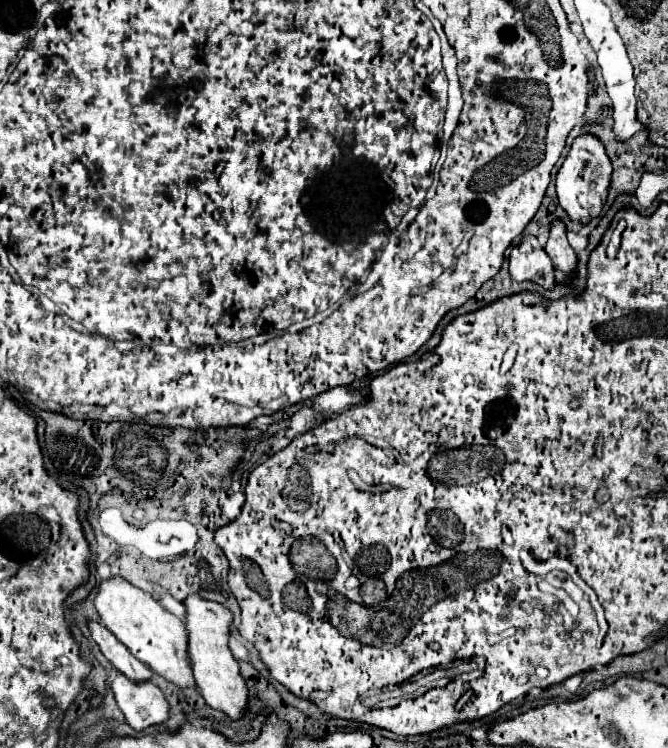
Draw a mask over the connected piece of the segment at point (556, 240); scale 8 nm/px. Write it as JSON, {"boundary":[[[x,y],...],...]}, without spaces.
{"boundary":[[[554,222],[550,228],[550,238],[546,244],[546,254],[552,258],[554,268],[560,270],[562,274],[562,282],[566,282],[566,278],[576,272],[576,264],[578,264],[578,256],[572,250],[572,246],[566,240],[566,228],[562,222]]]}

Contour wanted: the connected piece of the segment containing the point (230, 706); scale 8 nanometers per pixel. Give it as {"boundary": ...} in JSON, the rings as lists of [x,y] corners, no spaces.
{"boundary":[[[190,596],[186,602],[186,630],[190,638],[190,662],[196,678],[196,686],[200,694],[204,696],[206,704],[214,710],[224,712],[228,718],[238,720],[244,716],[244,710],[248,710],[248,686],[246,680],[240,676],[238,662],[234,660],[228,640],[230,640],[230,628],[232,628],[232,612],[218,602],[202,600],[200,596]]]}

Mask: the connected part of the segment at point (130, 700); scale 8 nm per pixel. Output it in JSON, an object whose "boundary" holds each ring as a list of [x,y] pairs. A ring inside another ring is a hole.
{"boundary":[[[116,674],[110,688],[126,722],[136,732],[164,724],[168,720],[168,702],[160,688],[156,688],[152,682],[148,682],[148,686],[132,686],[128,678]]]}

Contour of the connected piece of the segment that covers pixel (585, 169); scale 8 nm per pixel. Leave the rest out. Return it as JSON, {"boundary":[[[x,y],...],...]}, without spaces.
{"boundary":[[[594,136],[576,138],[556,176],[558,204],[570,216],[572,222],[588,224],[592,218],[596,218],[602,212],[606,198],[608,198],[610,176],[612,176],[612,164],[610,164],[610,158],[606,156],[600,140]]]}

